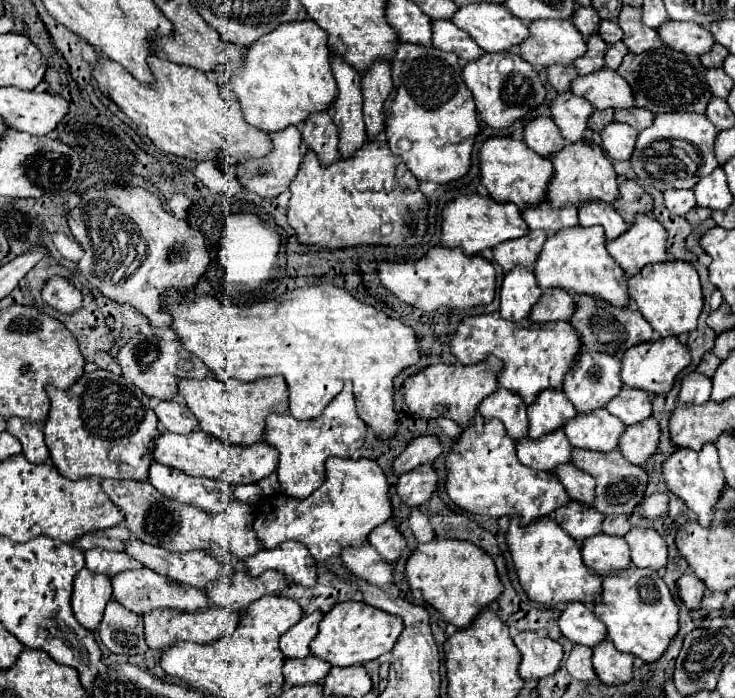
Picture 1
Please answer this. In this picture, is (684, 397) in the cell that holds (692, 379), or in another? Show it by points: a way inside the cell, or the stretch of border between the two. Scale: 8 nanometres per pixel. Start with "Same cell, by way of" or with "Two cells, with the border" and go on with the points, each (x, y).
Same cell, by way of (687, 388)

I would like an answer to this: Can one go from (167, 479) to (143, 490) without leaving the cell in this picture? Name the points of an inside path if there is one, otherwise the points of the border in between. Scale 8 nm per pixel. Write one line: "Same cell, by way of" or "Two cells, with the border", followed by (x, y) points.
Two cells, with the border (148, 480), (165, 497), (177, 503), (190, 505), (212, 514)

